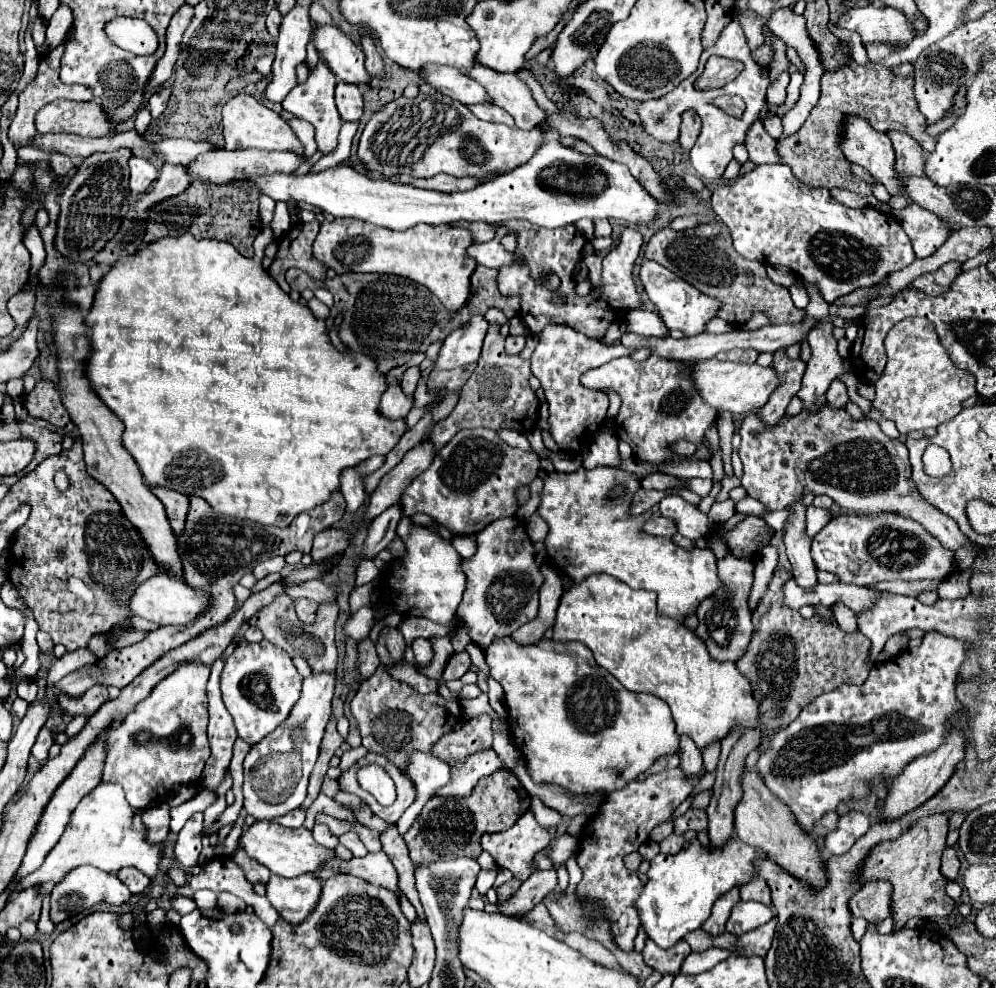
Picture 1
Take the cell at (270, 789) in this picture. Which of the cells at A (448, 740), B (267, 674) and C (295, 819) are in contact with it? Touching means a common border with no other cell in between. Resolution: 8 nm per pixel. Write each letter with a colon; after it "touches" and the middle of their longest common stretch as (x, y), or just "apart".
A: apart
B: touches (284, 718)
C: touches (285, 813)

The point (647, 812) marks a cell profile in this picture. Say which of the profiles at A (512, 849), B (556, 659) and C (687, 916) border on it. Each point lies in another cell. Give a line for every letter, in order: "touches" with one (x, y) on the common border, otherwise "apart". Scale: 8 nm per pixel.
A: apart
B: touches (622, 787)
C: touches (635, 907)

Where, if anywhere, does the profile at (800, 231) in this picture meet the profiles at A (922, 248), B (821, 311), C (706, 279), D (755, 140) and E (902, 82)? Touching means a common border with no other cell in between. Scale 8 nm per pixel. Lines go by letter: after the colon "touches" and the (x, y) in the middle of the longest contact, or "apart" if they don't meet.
A: touches (906, 235)
B: touches (818, 292)
C: touches (736, 250)
D: touches (768, 163)
E: touches (803, 181)

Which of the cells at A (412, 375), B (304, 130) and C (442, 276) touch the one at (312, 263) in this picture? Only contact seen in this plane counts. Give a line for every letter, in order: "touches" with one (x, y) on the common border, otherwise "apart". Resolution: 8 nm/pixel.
A: apart
B: apart
C: touches (312, 252)

